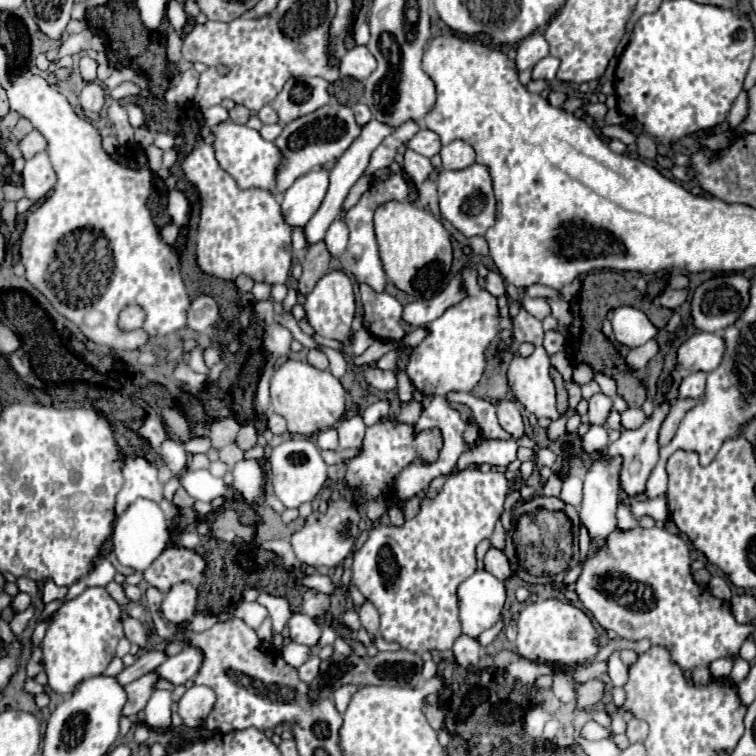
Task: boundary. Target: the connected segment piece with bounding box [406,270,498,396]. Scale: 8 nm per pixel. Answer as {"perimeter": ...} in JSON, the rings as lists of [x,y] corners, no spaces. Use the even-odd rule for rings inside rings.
{"perimeter":[[[466,270],[464,282],[468,296],[458,306],[446,310],[438,320],[430,322],[430,336],[408,356],[406,374],[414,388],[422,394],[444,396],[450,390],[472,392],[484,372],[484,350],[498,332],[498,306],[494,296],[490,296],[486,290],[480,290],[472,270]]]}

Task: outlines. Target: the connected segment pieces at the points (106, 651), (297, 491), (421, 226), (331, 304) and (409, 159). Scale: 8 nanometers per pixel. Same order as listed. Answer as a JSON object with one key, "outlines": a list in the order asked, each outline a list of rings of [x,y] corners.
{"outlines":[[[[86,588],[74,600],[62,602],[48,618],[46,638],[42,642],[42,662],[48,674],[48,686],[56,694],[72,694],[82,680],[102,674],[114,658],[116,644],[122,636],[122,610],[108,596],[106,588]]],[[[288,438],[280,446],[272,448],[268,458],[270,464],[270,480],[274,486],[274,494],[286,508],[298,508],[304,502],[312,502],[316,494],[328,480],[328,466],[320,456],[320,448],[306,438]]],[[[386,202],[374,214],[374,228],[388,280],[416,298],[434,298],[444,288],[452,266],[450,234],[442,222],[430,210],[416,208],[410,202]]],[[[330,270],[328,274],[324,274],[324,278],[320,278],[320,282],[316,282],[312,294],[308,294],[308,298],[304,298],[304,310],[306,310],[306,318],[308,318],[310,326],[314,328],[314,332],[318,336],[346,342],[350,336],[350,324],[354,320],[354,310],[356,310],[354,288],[352,288],[350,276],[342,270]]],[[[406,150],[406,154],[404,154],[404,172],[418,186],[420,182],[424,182],[430,176],[432,164],[422,154],[416,154],[414,150]]]]}

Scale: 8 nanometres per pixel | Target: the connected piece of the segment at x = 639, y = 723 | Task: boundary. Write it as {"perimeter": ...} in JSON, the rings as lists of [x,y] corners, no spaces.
{"perimeter":[[[632,718],[628,722],[628,728],[626,728],[626,736],[630,740],[630,744],[636,744],[636,742],[642,742],[648,734],[648,724],[644,720],[638,720],[638,718]]]}

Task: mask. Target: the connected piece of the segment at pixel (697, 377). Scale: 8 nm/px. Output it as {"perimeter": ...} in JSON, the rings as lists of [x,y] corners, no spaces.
{"perimeter":[[[690,372],[682,384],[680,384],[680,396],[682,398],[700,398],[704,394],[704,382],[706,382],[706,374],[700,372]]]}

